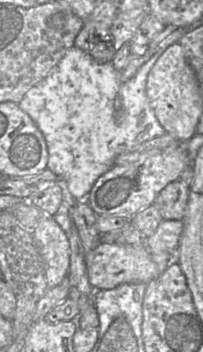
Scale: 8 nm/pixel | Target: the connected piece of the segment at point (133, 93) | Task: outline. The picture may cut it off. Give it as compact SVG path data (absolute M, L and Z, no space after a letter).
M166 25L155 38L154 52L150 59L125 82L121 82L121 72L114 68L113 63L99 62L74 46L18 103L46 140L46 169L65 182L63 202L52 217L67 235L72 227L68 211L74 198L87 202L96 180L114 166L114 160L120 153L166 133L146 95L146 81L157 59L170 43L178 42L186 30Z

